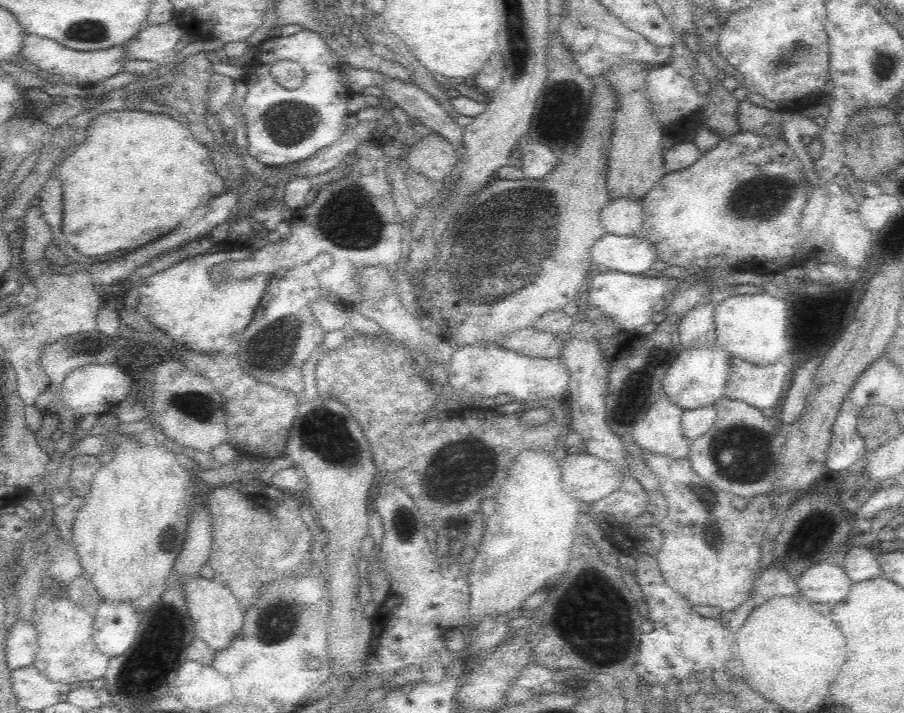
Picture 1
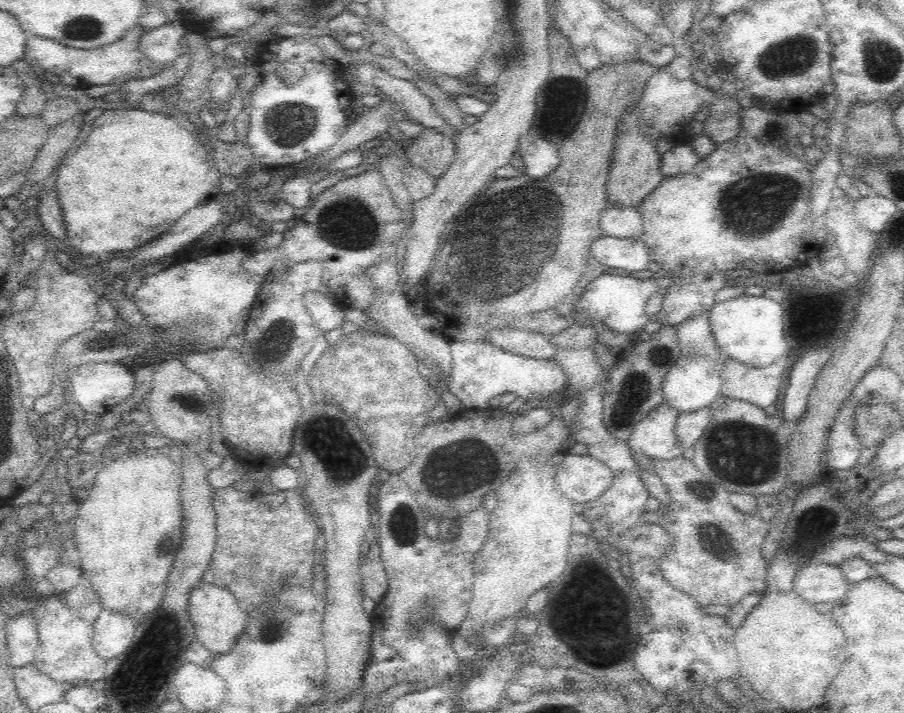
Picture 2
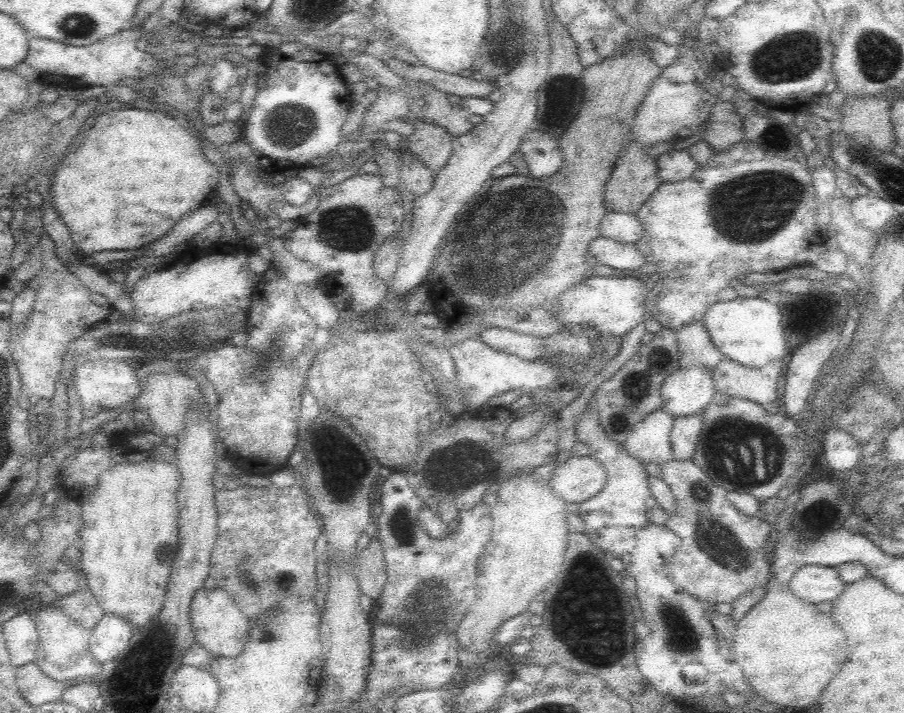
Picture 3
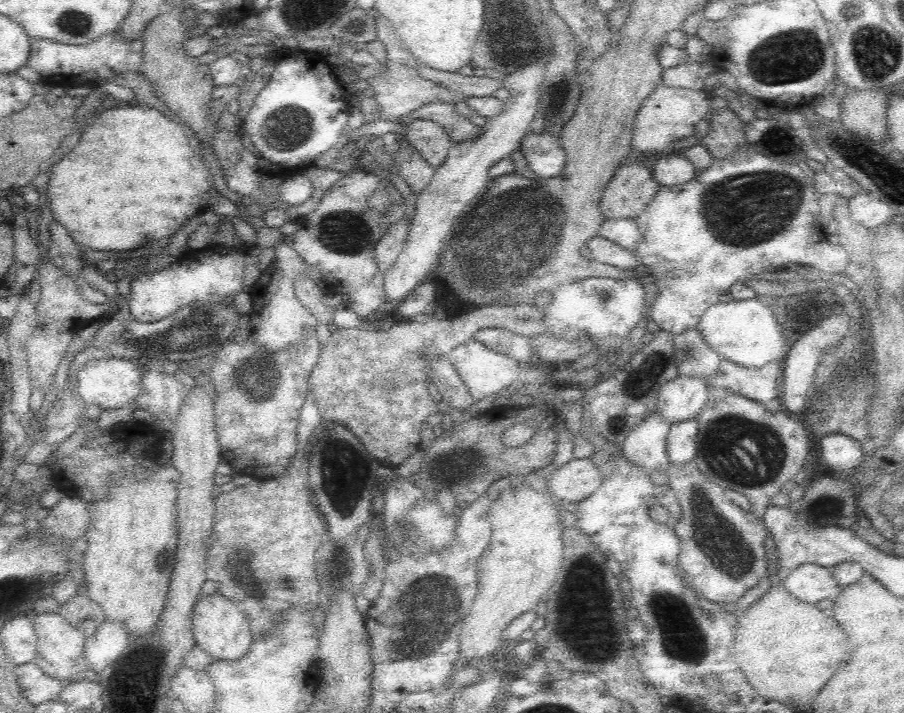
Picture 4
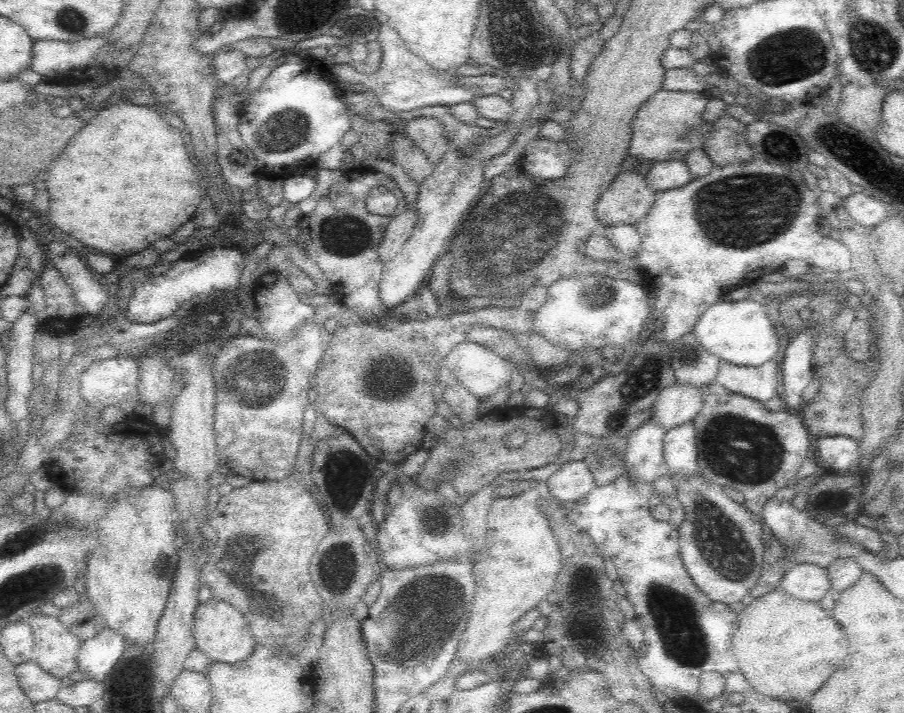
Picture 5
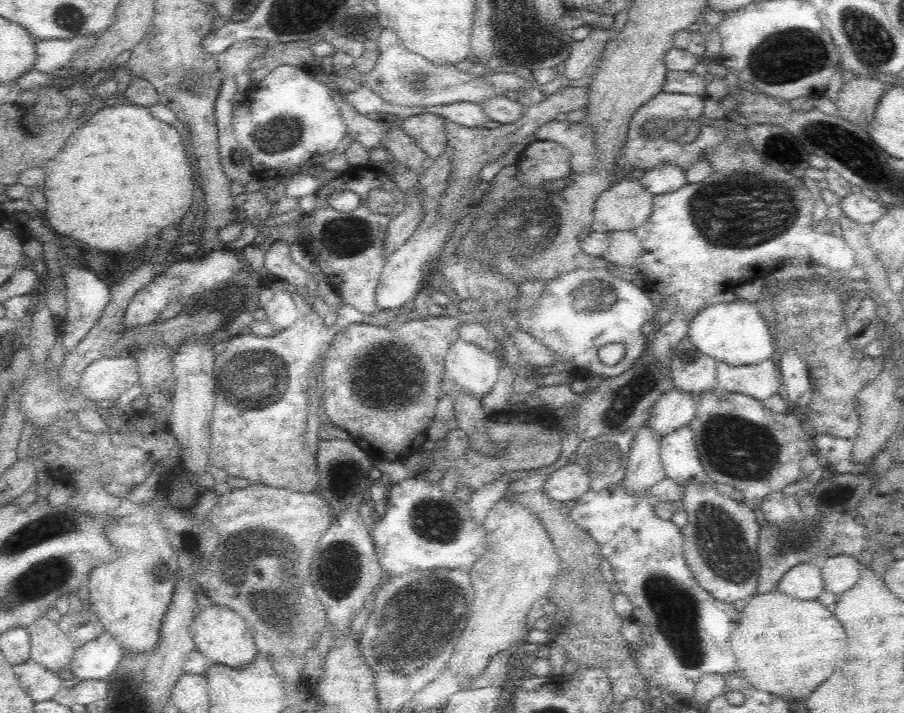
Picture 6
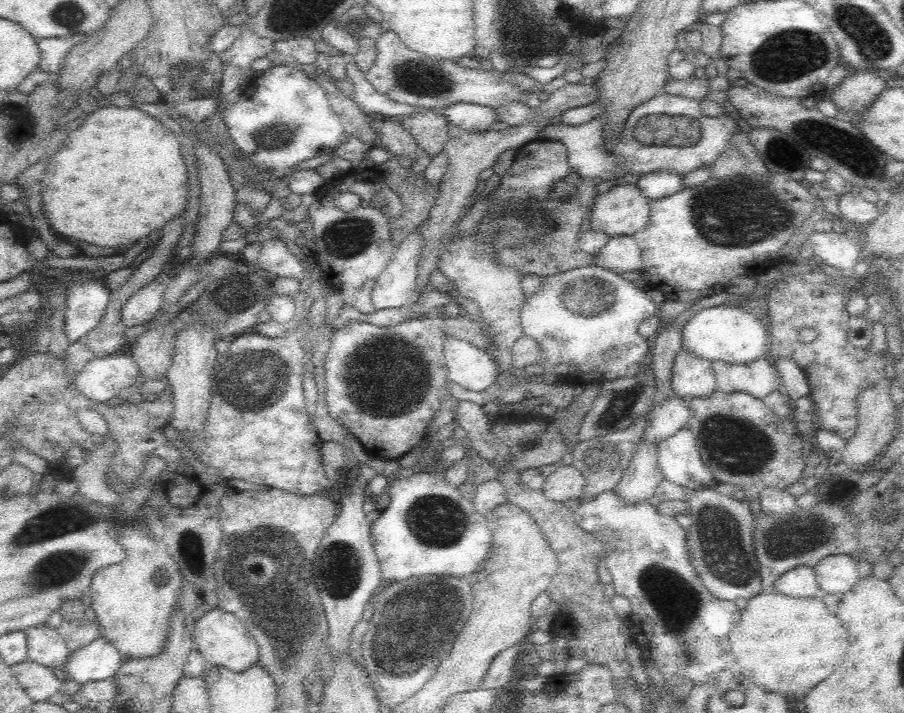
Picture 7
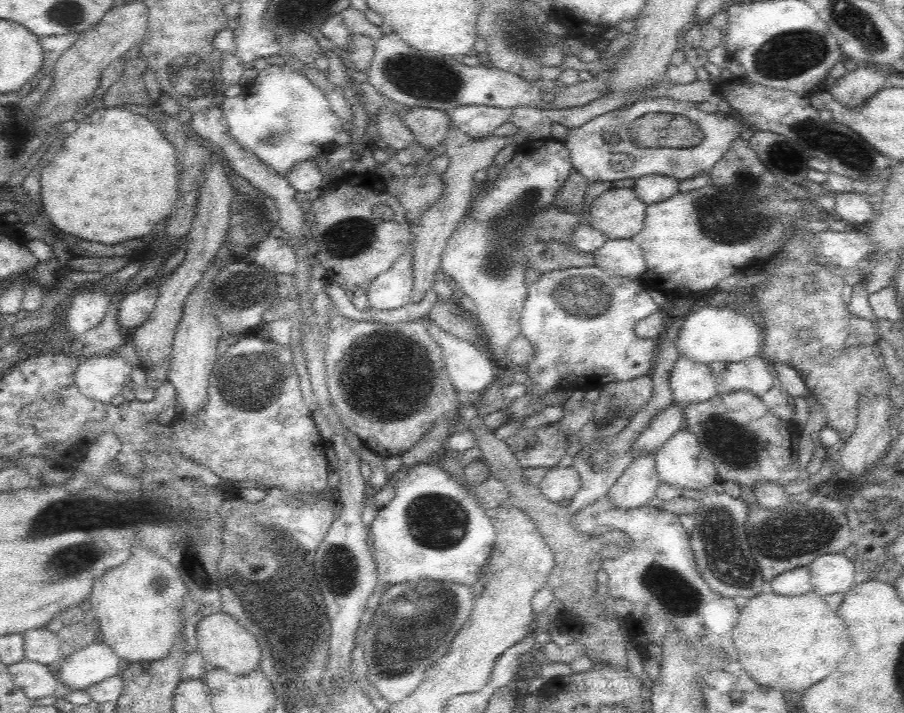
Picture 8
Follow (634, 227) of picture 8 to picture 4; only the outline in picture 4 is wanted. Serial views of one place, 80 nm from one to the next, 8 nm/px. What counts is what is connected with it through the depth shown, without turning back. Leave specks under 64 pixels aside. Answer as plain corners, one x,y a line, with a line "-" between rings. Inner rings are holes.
631,153
606,186
600,210
608,218
636,218
661,188
653,179
653,166
645,166
646,156

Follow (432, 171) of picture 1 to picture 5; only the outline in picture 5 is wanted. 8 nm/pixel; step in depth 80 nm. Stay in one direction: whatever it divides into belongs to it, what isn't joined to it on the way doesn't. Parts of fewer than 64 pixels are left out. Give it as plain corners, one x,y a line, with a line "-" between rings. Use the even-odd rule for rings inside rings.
412,118
406,124
404,134
426,154
429,163
437,165
442,156
450,150
444,126
436,118

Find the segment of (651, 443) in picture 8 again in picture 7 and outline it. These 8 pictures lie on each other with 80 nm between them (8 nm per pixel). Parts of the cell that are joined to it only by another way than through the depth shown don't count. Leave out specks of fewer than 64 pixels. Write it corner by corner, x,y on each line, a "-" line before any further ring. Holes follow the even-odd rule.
679,396
666,398
664,402
658,403
650,410
645,421
643,430
643,441
658,444
678,430
688,426
690,419
690,407
687,400

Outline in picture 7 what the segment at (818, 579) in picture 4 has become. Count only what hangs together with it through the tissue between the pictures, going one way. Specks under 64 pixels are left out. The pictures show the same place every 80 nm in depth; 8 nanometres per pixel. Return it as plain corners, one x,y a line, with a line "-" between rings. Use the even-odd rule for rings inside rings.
798,566
794,570
788,570
773,586
778,592
796,598
814,596
819,588
814,567
811,566

